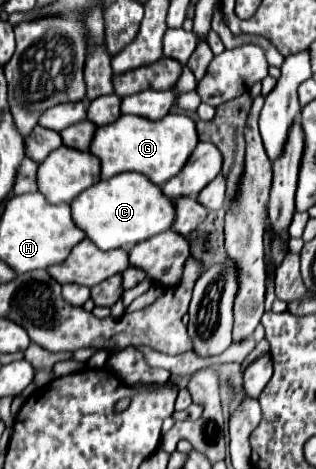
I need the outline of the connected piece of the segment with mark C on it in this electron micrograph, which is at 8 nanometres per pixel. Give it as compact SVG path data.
M121 172L109 180L97 182L71 202L71 212L73 222L77 222L87 238L91 238L101 250L131 248L145 238L173 228L177 218L175 200L167 198L157 184L137 172Z

